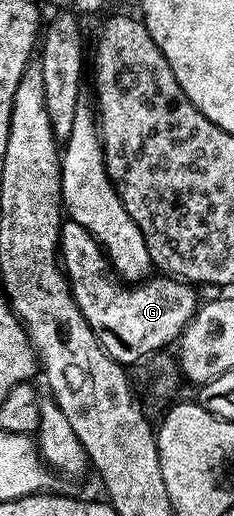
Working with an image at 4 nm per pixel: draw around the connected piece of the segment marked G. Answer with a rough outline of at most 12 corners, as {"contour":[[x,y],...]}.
{"contour":[[70,219],[58,256],[78,311],[122,366],[164,351],[197,311],[189,282],[121,283]]}

